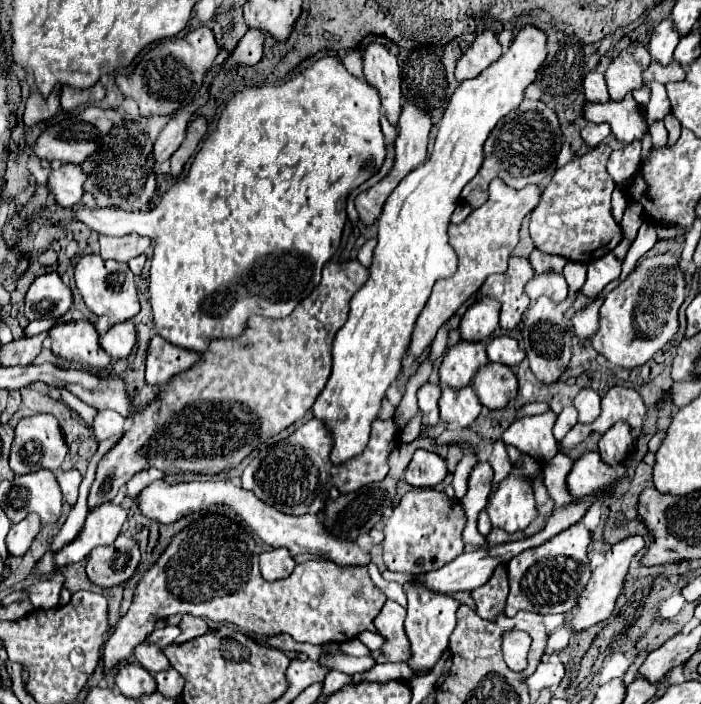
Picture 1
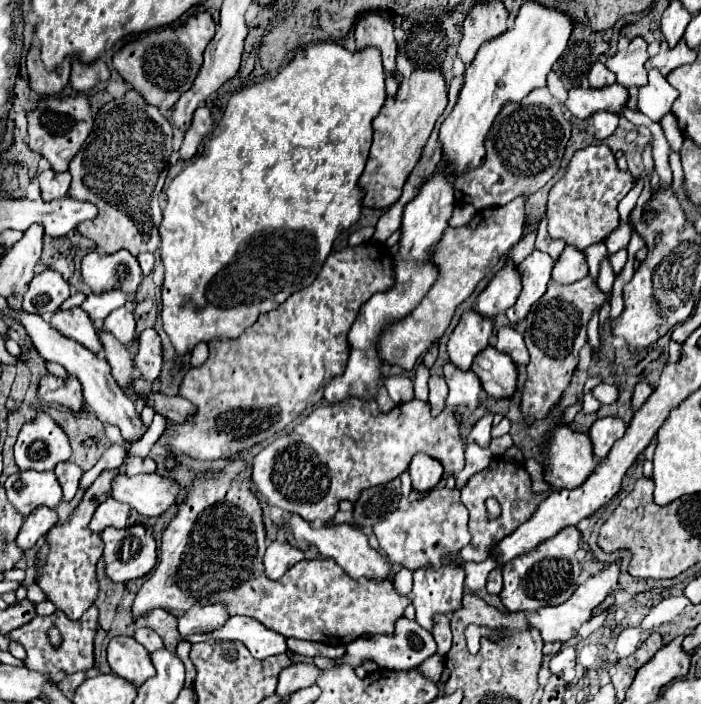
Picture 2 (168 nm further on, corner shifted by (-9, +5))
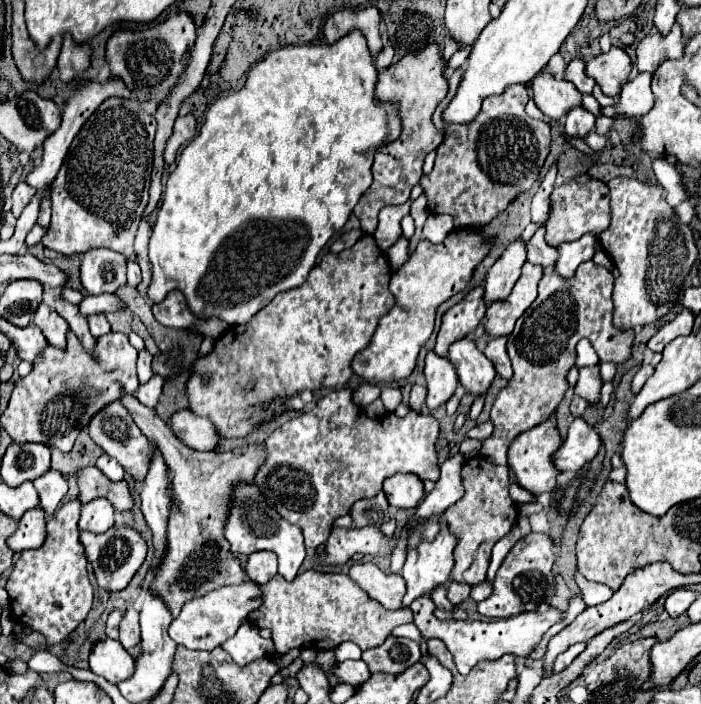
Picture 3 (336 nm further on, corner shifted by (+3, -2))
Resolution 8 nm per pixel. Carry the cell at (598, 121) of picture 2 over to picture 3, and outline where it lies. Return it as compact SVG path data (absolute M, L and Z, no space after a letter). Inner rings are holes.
M576 106L576 108L568 110L564 130L566 130L568 136L582 138L582 136L586 136L594 128L594 120L596 120L596 116L592 112L584 110L582 106Z

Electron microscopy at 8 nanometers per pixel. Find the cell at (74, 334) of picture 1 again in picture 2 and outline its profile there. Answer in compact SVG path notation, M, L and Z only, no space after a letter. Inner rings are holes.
M80 307L54 313L50 319L50 325L56 331L60 331L64 337L82 343L86 349L90 349L94 353L100 353L104 349L100 345L100 337L96 333L96 327L94 327L90 315L86 315L86 311L82 311Z

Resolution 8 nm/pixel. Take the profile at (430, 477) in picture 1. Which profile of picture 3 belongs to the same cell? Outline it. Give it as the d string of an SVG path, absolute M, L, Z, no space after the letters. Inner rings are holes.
M396 474L384 480L384 490L390 506L394 508L416 508L424 496L422 482L412 474Z

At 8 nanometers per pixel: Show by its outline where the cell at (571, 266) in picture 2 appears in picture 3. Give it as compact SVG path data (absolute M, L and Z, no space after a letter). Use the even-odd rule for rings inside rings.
M588 232L584 234L580 240L576 242L564 242L558 246L560 258L556 262L556 270L562 278L572 278L572 274L576 272L576 268L586 262L592 260L594 256L594 244L596 244L596 234Z

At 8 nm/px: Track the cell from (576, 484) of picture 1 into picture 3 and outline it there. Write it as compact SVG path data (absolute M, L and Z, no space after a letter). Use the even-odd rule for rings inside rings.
M550 416L540 426L516 436L516 440L512 440L512 444L508 448L508 468L516 476L518 486L526 488L528 492L532 492L536 496L542 492L552 492L556 486L556 476L558 476L558 470L552 464L552 452L556 452L556 448L560 448L560 444L562 444L562 440L556 430L556 416Z

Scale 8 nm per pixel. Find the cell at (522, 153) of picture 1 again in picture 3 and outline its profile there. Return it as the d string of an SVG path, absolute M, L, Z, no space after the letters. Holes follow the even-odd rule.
M514 84L500 96L486 98L480 114L476 116L476 120L472 120L472 124L444 124L444 142L438 146L436 164L428 176L424 174L420 178L420 186L428 198L428 210L431 213L450 214L456 228L482 228L498 212L506 210L506 206L520 192L530 190L550 152L550 126L526 114L524 106L528 100L528 88L522 84Z

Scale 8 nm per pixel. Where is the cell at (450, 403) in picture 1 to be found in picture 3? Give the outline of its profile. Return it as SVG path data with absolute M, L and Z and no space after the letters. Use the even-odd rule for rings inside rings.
M430 350L426 354L424 376L426 376L426 388L428 388L426 406L432 410L446 404L458 386L458 376L450 360L436 356L436 352Z

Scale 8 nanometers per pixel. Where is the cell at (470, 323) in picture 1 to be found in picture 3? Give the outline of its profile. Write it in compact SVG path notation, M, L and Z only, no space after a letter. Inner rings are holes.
M522 238L508 244L508 248L502 252L502 256L494 262L494 266L488 270L484 280L484 298L488 304L506 298L516 280L520 278L522 264L526 262L526 242Z

